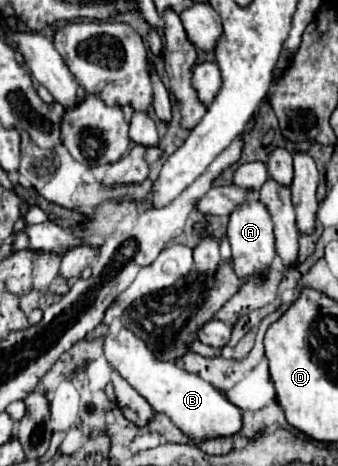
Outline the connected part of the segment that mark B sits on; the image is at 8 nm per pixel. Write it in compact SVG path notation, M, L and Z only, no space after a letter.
M122 328L116 334L108 334L104 340L104 354L108 364L120 372L120 376L142 396L156 412L164 412L172 422L194 440L212 436L230 436L240 430L240 408L226 400L212 384L182 370L176 362L166 362L154 354L132 330Z

